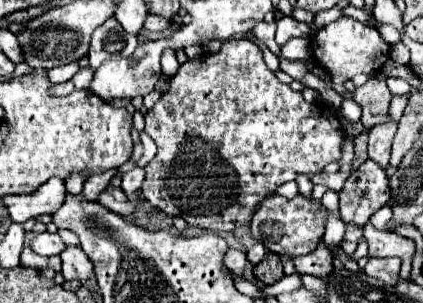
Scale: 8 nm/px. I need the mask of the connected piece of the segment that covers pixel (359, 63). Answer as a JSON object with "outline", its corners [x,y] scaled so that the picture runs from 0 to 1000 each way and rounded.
{"outline":[[[804,53],[794,73],[757,92],[742,119],[742,152],[747,158],[738,158],[738,185],[747,191],[747,205],[766,218],[780,251],[804,244],[818,257],[837,257],[842,244],[894,238],[913,211],[922,172],[922,145],[898,119],[889,92],[870,92],[823,53]]]}

